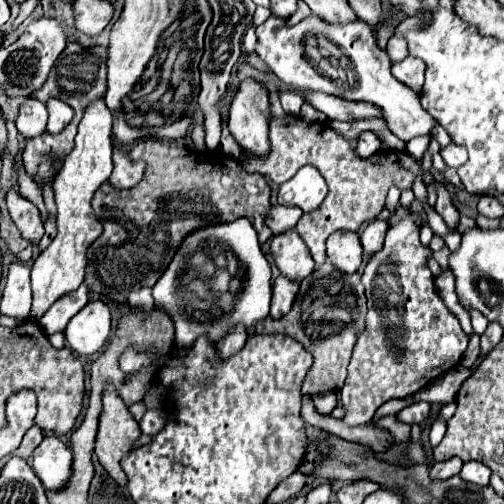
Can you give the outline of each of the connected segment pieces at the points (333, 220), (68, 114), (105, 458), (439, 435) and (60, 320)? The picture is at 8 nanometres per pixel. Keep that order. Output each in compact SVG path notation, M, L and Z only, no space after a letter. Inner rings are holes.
M300 116L272 118L270 152L266 156L248 156L242 160L242 168L246 172L260 172L264 176L270 176L276 184L290 180L290 176L294 176L298 168L304 164L316 166L330 188L322 206L304 214L296 224L296 232L310 248L310 254L316 264L326 262L326 238L332 232L336 230L358 232L358 228L364 222L376 220L380 216L390 186L396 186L404 192L412 188L416 176L424 178L422 162L416 160L410 152L394 152L394 160L390 156L384 156L382 152L376 152L370 158L360 158L348 144L348 140L344 140L328 124L324 122L306 124Z
M48 100L46 102L46 108L48 108L48 132L50 134L58 134L64 130L64 126L72 120L72 108L64 102L64 100Z
M106 388L104 392L104 410L100 416L100 428L96 436L96 456L106 472L120 484L126 486L128 478L120 466L122 458L134 448L142 436L138 422L128 412L122 398Z
M434 420L432 430L430 430L430 446L438 446L440 440L444 438L446 432L446 422L444 420Z
M82 284L78 290L58 298L48 310L46 314L40 318L40 326L46 334L54 334L66 328L66 324L70 322L70 318L80 312L82 306L88 304L88 288L86 284Z

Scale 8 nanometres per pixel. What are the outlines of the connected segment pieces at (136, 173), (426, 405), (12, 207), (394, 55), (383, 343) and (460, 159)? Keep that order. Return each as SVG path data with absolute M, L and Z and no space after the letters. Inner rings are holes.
M114 150L114 172L110 176L110 184L116 188L132 188L144 174L144 162L130 162L126 154Z
M412 402L410 406L402 408L396 418L406 424L420 424L430 416L430 402Z
M8 190L6 204L8 204L10 216L16 222L16 226L20 228L22 236L30 242L38 242L44 234L44 224L40 220L38 208L30 200L22 198L16 190Z
M392 36L388 40L388 56L392 62L400 62L408 56L408 48L406 48L406 40L402 40L400 36Z
M412 212L404 220L390 226L382 252L376 252L362 272L362 284L366 286L368 316L366 328L354 346L352 360L348 364L348 378L340 390L344 416L340 418L346 426L368 424L378 410L390 398L404 398L422 390L434 378L446 374L450 368L460 364L460 358L468 346L468 334L462 330L458 318L444 306L442 298L434 288L434 276L426 266L430 250L420 244L420 216Z
M448 144L444 150L440 150L444 162L450 166L450 168L460 168L466 160L468 160L468 154L462 146L456 146L456 144Z

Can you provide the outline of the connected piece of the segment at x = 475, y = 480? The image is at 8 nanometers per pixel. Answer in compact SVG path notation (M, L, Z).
M470 460L462 466L460 470L460 478L470 482L470 484L478 484L478 486L486 486L490 482L490 468L482 462L476 462L476 460Z

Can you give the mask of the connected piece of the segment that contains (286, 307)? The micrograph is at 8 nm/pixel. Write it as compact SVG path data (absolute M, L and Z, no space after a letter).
M278 276L274 280L274 294L272 294L272 308L270 308L270 316L274 320L280 320L282 316L286 316L286 312L290 312L294 298L298 294L298 282L290 280L286 276Z

